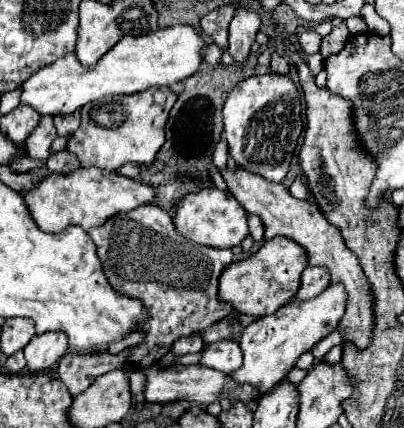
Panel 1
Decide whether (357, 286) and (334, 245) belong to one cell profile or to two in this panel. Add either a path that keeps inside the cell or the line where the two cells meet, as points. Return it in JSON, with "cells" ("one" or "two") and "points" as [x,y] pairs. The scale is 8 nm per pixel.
{"cells":"one","points":[[350,283]]}

